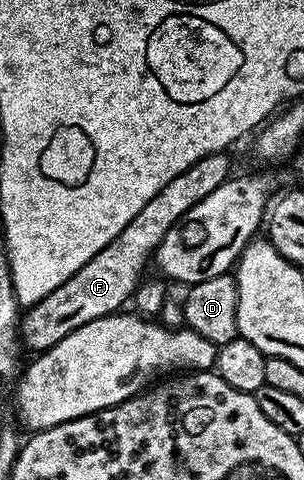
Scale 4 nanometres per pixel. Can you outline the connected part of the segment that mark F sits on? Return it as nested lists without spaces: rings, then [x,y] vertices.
[[[226,153],[210,154],[201,160],[197,160],[185,172],[173,176],[112,242],[105,244],[89,264],[85,264],[61,288],[53,288],[45,300],[37,300],[35,306],[26,307],[22,311],[19,319],[19,337],[22,345],[31,349],[31,352],[42,352],[53,348],[57,340],[65,340],[69,332],[81,328],[81,324],[89,324],[89,320],[101,320],[101,316],[109,316],[122,311],[123,306],[132,301],[135,297],[135,289],[139,287],[140,282],[144,281],[145,274],[143,269],[155,257],[155,250],[165,240],[165,232],[173,228],[209,192],[217,192],[221,184],[232,177],[231,162],[227,159]]]

